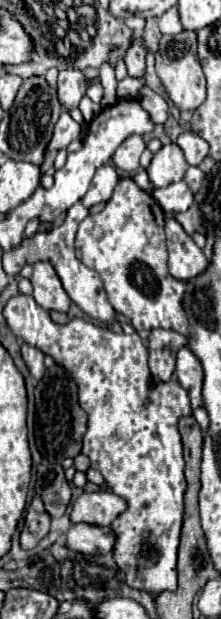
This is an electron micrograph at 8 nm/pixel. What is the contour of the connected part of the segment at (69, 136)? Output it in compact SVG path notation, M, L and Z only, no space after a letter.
M63 111L57 125L55 125L55 133L53 133L53 139L49 143L49 151L65 149L79 135L81 135L81 125L75 123L67 111Z

